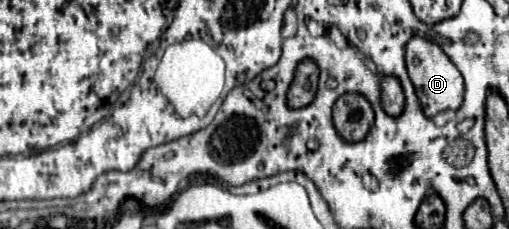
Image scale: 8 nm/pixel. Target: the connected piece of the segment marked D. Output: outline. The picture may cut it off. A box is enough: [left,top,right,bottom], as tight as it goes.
[406,37,464,117]

